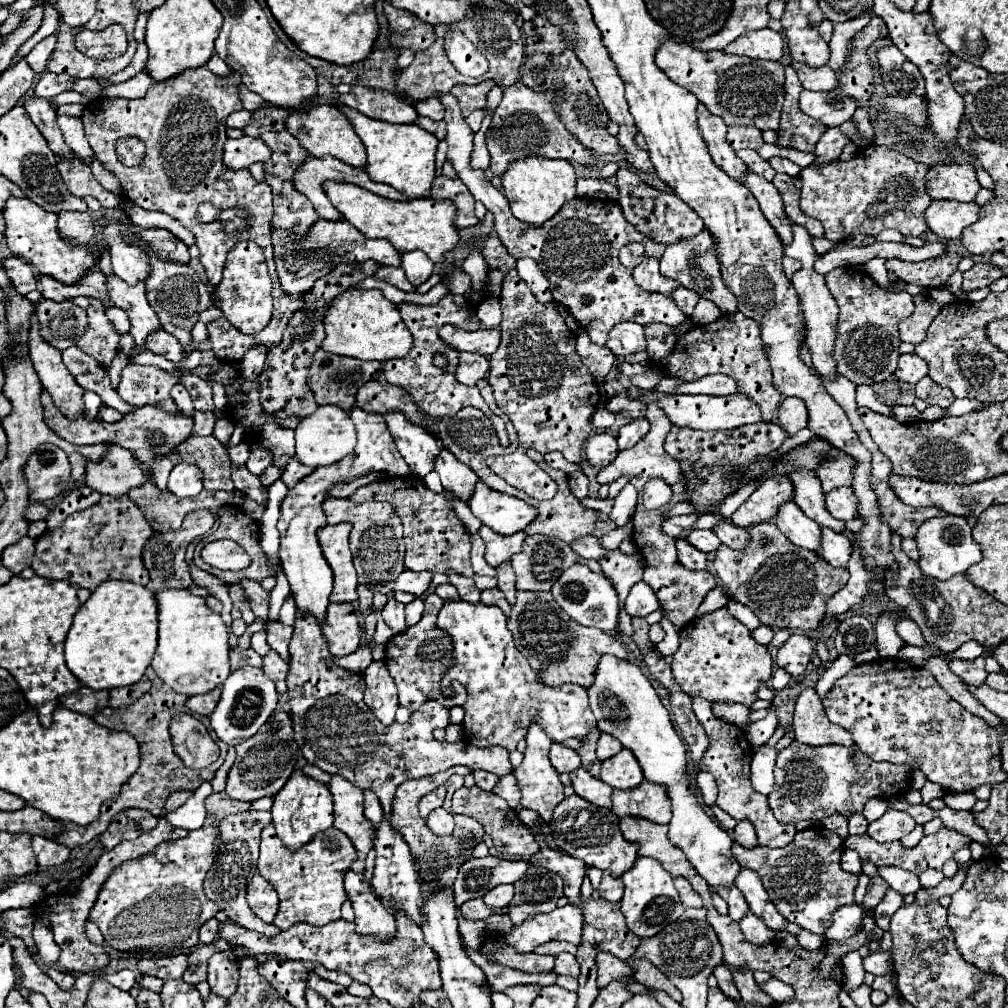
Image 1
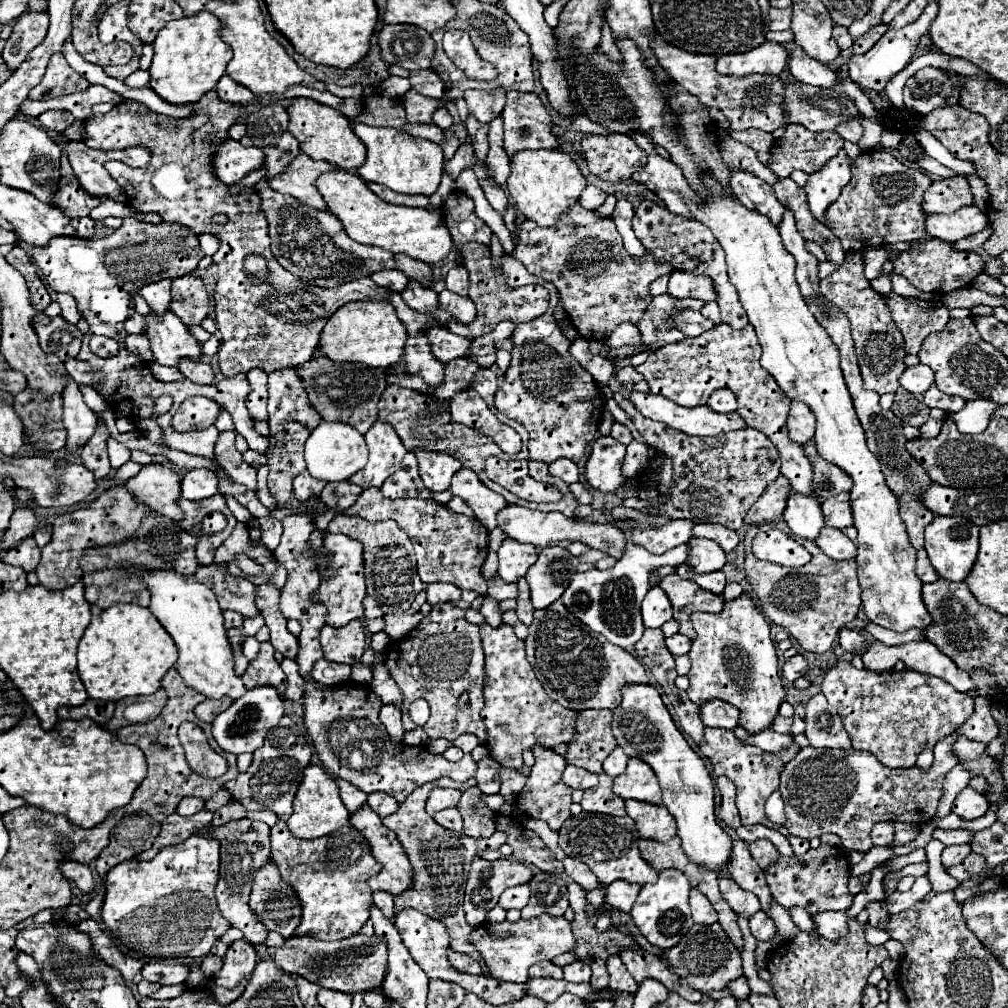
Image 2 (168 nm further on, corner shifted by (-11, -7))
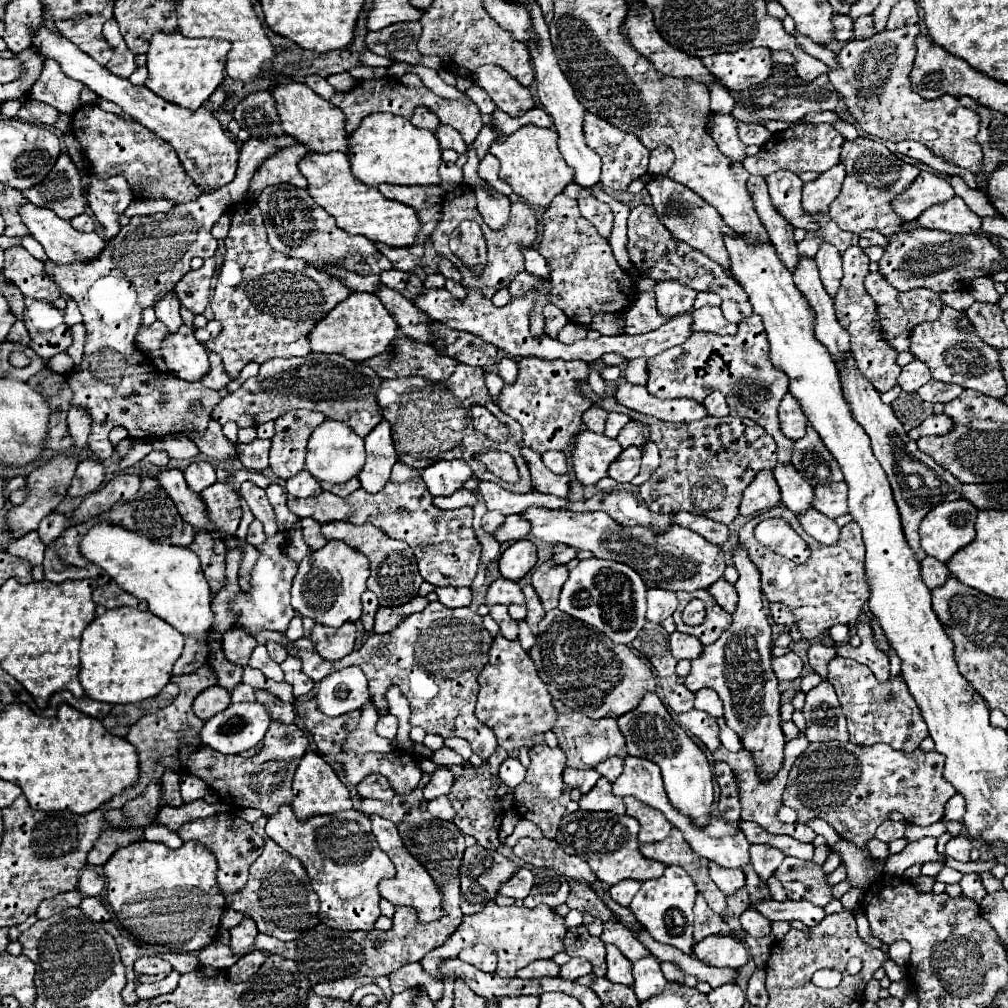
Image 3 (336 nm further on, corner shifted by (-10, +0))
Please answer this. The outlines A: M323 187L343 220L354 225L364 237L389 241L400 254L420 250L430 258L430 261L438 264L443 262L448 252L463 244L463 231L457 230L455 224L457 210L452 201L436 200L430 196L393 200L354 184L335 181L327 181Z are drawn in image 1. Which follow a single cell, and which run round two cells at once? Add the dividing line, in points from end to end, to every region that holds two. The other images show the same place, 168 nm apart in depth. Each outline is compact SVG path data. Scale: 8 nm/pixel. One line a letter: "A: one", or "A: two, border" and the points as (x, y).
A: one

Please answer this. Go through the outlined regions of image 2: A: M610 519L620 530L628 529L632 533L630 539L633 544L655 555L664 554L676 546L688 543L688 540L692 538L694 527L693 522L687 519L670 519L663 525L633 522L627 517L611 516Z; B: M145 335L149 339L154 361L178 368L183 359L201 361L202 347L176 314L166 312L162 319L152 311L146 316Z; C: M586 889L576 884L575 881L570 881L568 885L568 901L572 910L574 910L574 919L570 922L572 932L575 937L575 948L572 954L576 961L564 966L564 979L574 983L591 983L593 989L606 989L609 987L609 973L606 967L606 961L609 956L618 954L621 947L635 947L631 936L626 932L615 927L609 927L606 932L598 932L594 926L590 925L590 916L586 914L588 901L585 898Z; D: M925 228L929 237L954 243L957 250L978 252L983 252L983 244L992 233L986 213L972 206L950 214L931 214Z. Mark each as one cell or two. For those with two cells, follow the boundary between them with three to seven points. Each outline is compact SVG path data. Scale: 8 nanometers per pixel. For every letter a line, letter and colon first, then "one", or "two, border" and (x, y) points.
A: one
B: one
C: two, border (576, 961), (583, 961), (590, 968), (590, 982)
D: two, border (988, 223), (981, 231), (953, 242)

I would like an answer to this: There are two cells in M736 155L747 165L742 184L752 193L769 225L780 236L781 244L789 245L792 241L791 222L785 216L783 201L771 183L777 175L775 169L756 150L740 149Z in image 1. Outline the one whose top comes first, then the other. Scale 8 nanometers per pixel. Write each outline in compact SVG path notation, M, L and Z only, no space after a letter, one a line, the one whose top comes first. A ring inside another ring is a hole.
M740 149L736 151L736 155L747 165L747 168L750 168L753 173L764 177L768 182L772 182L774 176L777 175L775 169L770 166L770 162L762 159L756 150Z
M746 168L741 182L752 193L769 225L780 236L781 244L789 245L792 241L791 222L785 216L783 201L774 185L750 168Z

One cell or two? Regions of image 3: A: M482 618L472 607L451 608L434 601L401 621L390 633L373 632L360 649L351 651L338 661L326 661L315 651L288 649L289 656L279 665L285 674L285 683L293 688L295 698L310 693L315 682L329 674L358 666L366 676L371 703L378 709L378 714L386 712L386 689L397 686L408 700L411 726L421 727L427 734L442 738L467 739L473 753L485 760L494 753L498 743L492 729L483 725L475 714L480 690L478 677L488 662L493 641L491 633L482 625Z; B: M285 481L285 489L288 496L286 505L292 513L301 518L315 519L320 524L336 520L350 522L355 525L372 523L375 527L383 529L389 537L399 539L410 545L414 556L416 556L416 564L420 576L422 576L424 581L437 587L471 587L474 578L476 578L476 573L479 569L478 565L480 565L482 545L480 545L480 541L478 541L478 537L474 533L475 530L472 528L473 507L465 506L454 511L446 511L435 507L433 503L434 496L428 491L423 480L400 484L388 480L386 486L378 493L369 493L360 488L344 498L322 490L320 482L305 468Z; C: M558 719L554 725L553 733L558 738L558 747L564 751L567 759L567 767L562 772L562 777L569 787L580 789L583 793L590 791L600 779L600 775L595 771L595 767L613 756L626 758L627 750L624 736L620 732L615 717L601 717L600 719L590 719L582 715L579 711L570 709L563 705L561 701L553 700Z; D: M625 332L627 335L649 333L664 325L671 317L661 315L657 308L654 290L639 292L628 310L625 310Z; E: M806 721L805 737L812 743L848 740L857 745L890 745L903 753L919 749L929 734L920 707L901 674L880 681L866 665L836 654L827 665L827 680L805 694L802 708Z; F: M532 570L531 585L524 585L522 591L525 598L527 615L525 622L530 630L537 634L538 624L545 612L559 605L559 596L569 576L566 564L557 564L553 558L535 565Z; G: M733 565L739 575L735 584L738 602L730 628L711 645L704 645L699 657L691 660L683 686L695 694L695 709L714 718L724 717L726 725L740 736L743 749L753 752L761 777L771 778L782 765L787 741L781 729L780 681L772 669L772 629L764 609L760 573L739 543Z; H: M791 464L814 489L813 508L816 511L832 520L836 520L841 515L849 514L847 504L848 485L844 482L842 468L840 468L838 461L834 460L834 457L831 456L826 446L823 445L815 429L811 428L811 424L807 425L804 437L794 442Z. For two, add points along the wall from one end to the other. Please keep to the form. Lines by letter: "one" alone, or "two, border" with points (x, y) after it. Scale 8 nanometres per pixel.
A: two, border (289, 656), (294, 655), (301, 662), (301, 670), (315, 681)
B: two, border (322, 492), (304, 497), (288, 497)
C: two, border (567, 767), (581, 768), (594, 768)
D: one
E: two, border (827, 679), (835, 690), (841, 712), (845, 717), (849, 739)
F: two, border (531, 585), (538, 598), (545, 611)
G: two, border (695, 694), (703, 687), (711, 688), (718, 695), (723, 705), (723, 716)
H: two, border (843, 481), (818, 484), (812, 487)

